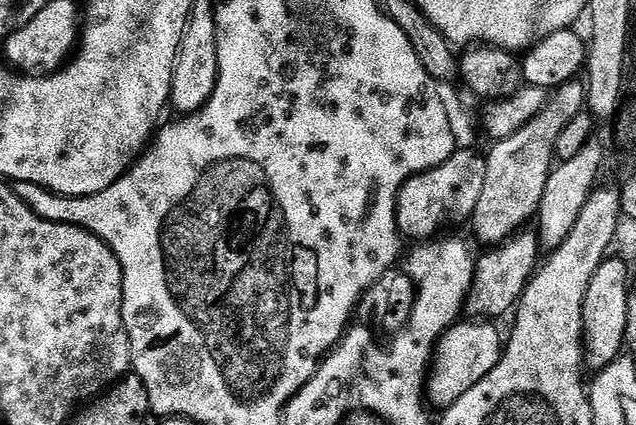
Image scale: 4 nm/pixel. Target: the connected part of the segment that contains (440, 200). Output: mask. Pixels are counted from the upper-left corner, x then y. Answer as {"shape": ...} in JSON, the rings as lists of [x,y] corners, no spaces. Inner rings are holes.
{"shape":[[[460,147],[441,166],[419,172],[403,183],[399,192],[399,226],[408,237],[435,238],[454,224],[463,224],[474,217],[477,204],[485,190],[487,157],[481,151]],[[447,228],[447,229],[446,229]],[[408,232],[408,233],[407,233]]]}

